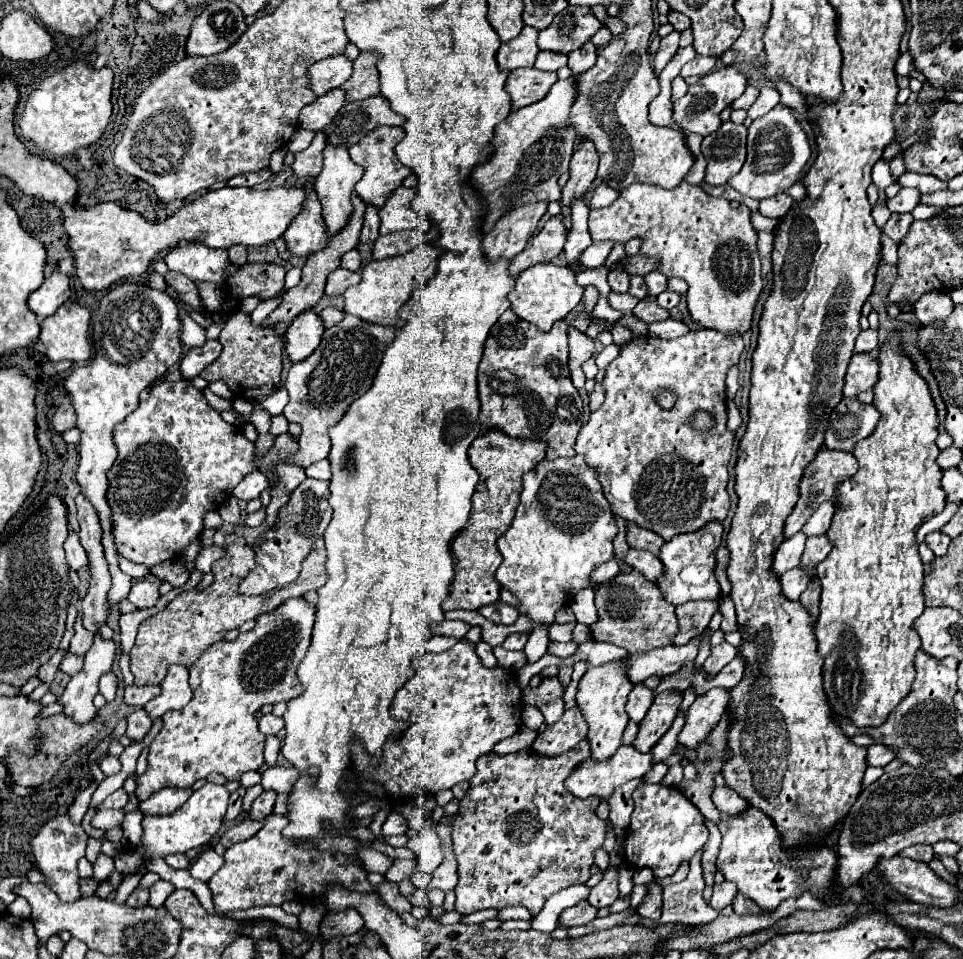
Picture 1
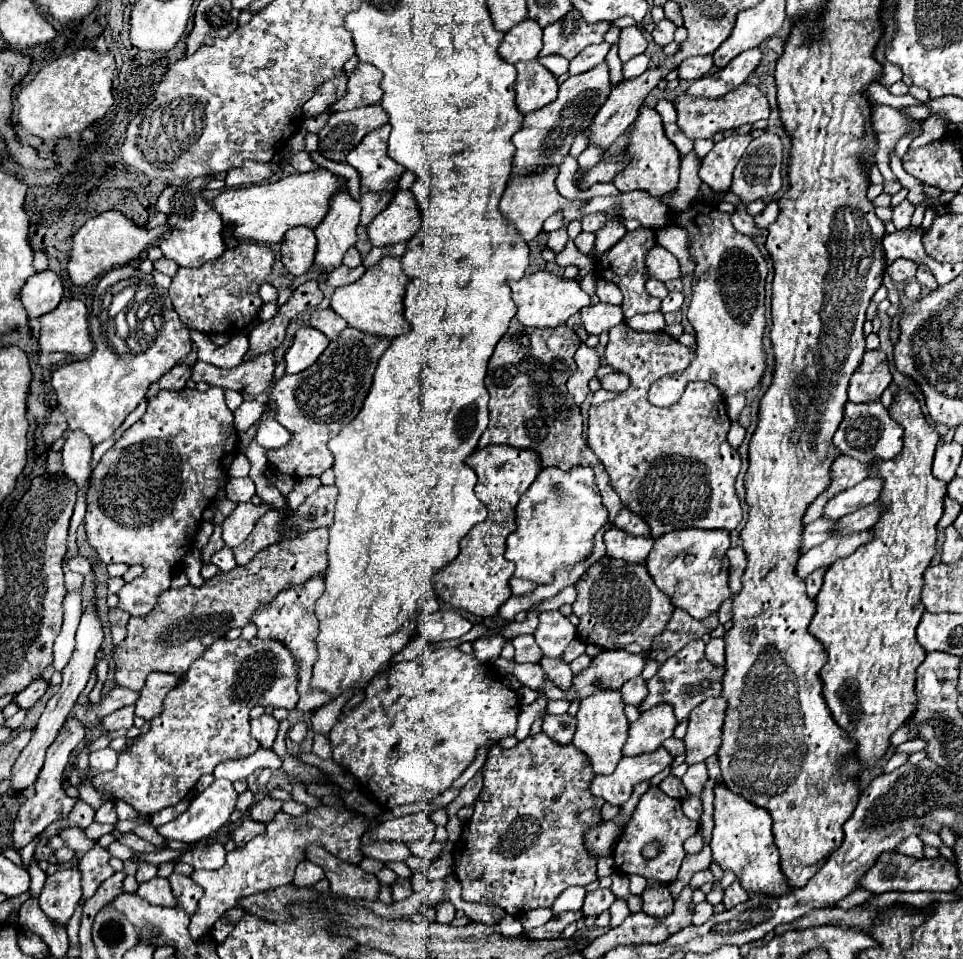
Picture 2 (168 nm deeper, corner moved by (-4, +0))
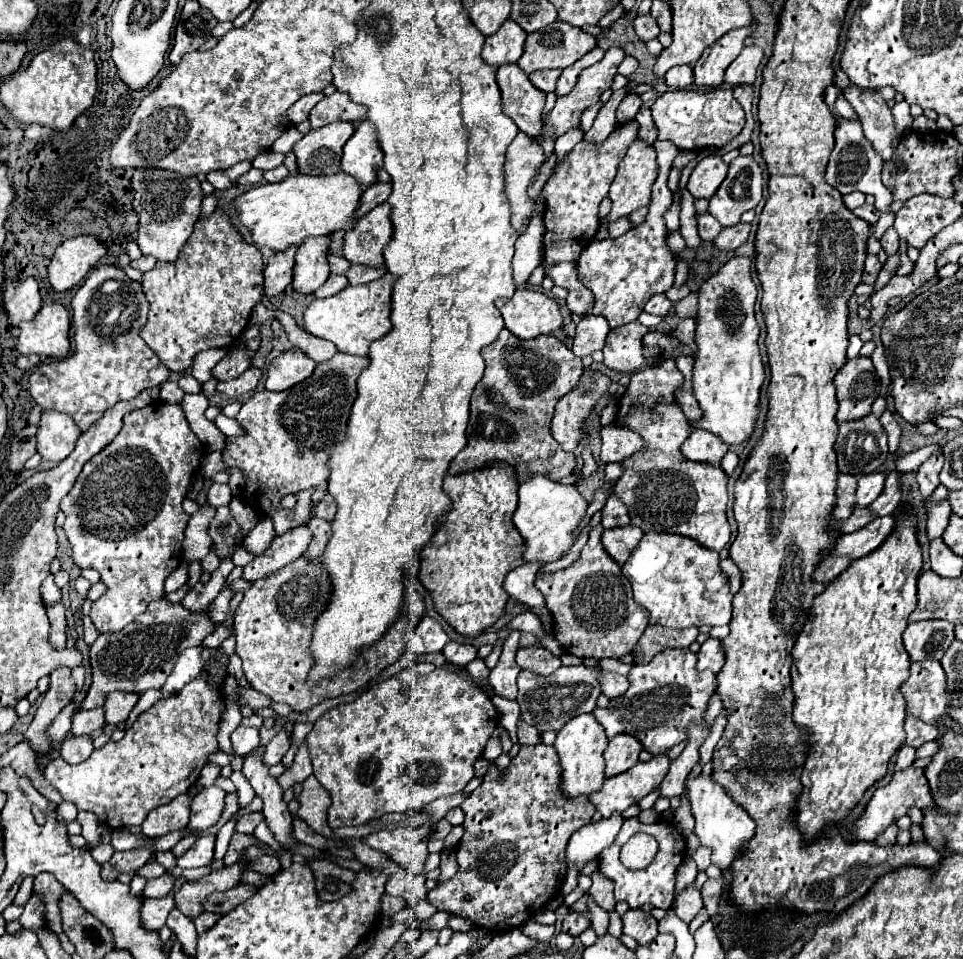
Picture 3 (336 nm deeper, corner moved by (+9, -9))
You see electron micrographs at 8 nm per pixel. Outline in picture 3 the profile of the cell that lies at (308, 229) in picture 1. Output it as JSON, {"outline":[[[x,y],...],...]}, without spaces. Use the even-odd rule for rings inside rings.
{"outline":[[[296,245],[288,247],[286,251],[274,253],[268,259],[268,265],[264,267],[264,295],[276,297],[286,291],[286,287],[292,283],[292,269],[294,269],[294,255]]]}

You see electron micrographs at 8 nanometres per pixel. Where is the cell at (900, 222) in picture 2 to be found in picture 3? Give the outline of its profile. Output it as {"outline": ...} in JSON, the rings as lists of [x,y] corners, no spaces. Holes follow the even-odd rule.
{"outline":[[[888,229],[880,243],[882,243],[882,249],[886,251],[886,255],[898,253],[898,233],[894,233],[894,229]]]}

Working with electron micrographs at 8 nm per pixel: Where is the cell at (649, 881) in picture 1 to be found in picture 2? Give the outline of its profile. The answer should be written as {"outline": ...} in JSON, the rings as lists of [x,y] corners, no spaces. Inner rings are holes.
{"outline":[[[651,884],[643,890],[643,912],[655,918],[663,918],[671,914],[673,898],[669,884]]]}

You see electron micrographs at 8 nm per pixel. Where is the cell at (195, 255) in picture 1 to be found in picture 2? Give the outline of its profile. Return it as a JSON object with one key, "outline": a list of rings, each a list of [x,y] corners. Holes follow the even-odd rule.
{"outline":[[[195,178],[191,182],[183,182],[177,186],[171,184],[163,190],[163,194],[157,200],[157,210],[167,214],[169,224],[173,224],[173,230],[163,236],[159,248],[163,250],[165,258],[171,258],[179,266],[187,266],[187,268],[199,268],[201,264],[217,260],[227,250],[221,236],[223,232],[221,216],[201,196],[203,186],[205,186],[205,178]]]}

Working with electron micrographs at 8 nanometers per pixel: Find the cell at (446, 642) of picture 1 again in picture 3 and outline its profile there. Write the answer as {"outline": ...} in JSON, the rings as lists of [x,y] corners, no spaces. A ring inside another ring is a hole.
{"outline":[[[302,743],[292,767],[286,769],[286,773],[282,777],[278,777],[278,783],[282,785],[282,789],[288,789],[292,785],[304,783],[310,775],[312,775],[312,761],[310,761],[310,755],[306,751],[306,743]]]}

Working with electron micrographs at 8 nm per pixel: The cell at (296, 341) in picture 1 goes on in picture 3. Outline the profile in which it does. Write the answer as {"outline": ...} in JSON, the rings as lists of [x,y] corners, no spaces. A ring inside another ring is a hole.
{"outline":[[[288,349],[280,353],[268,367],[268,379],[264,387],[268,391],[286,391],[292,385],[302,383],[314,371],[316,363],[300,349]]]}

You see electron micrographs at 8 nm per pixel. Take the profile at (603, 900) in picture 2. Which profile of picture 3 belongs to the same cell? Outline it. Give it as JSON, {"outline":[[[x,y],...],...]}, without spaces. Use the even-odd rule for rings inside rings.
{"outline":[[[568,913],[562,921],[562,933],[568,933],[572,937],[578,937],[588,927],[588,919],[578,913]]]}

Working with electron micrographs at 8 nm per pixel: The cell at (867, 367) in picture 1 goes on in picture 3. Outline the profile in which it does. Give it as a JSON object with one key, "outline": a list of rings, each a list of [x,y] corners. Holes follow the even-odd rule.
{"outline":[[[856,357],[846,361],[846,365],[834,377],[836,397],[838,397],[838,421],[856,421],[870,415],[872,403],[880,397],[882,381],[874,371],[868,357]]]}

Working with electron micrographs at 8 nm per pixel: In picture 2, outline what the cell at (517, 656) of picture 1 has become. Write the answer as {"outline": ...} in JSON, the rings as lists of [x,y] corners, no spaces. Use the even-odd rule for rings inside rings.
{"outline":[[[487,636],[487,638],[477,638],[473,642],[475,646],[475,656],[485,662],[485,664],[493,664],[499,656],[501,656],[501,650],[503,646],[507,644],[507,638],[503,636]]]}

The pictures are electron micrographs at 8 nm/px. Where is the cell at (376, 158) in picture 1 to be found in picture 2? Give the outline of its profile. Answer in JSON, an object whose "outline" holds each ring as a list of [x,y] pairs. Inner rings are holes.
{"outline":[[[385,124],[369,132],[355,150],[347,154],[347,162],[359,172],[361,186],[369,192],[395,192],[405,168],[387,156],[387,136],[391,126]]]}

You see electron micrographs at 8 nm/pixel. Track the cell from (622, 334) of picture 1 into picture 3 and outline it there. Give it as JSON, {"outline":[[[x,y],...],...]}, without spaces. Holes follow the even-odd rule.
{"outline":[[[582,317],[582,321],[576,327],[576,337],[572,343],[572,351],[576,353],[576,357],[586,357],[592,355],[594,351],[600,351],[606,343],[606,335],[608,335],[610,327],[606,323],[604,317]]]}

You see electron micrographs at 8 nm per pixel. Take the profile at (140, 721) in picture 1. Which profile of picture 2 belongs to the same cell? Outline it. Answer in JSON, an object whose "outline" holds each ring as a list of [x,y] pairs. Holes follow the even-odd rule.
{"outline":[[[127,706],[127,708],[119,708],[113,714],[105,716],[103,724],[109,730],[121,730],[121,728],[129,730],[133,728],[133,720],[135,720],[135,706]]]}

